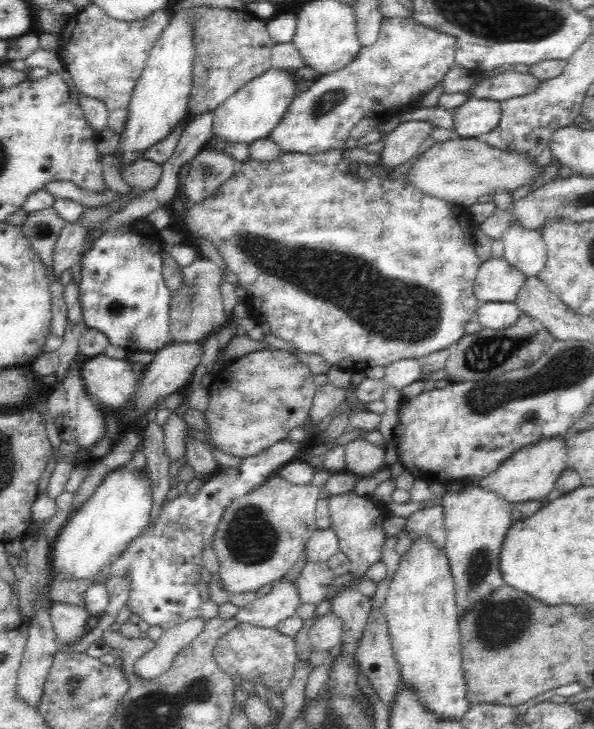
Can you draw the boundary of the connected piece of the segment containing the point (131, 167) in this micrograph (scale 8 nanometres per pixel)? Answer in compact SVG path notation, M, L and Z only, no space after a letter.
M136 159L120 169L120 176L126 184L141 192L155 187L161 177L163 166L147 159Z

